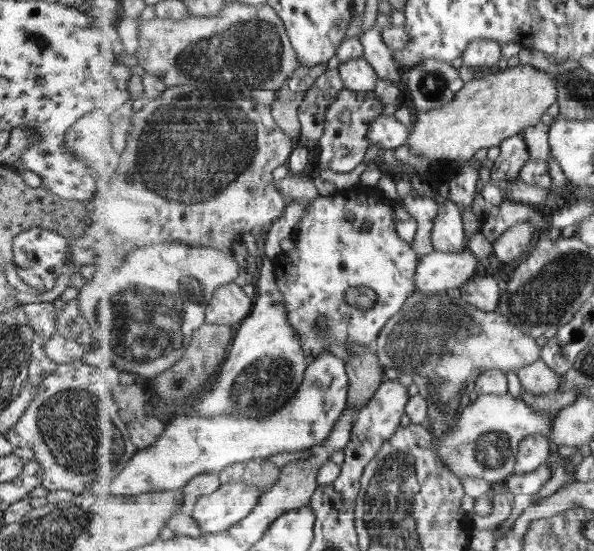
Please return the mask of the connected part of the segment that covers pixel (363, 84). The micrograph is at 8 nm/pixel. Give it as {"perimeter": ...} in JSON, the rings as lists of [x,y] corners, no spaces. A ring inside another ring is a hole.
{"perimeter":[[[365,57],[340,63],[339,72],[345,87],[356,91],[375,91],[379,75]]]}

